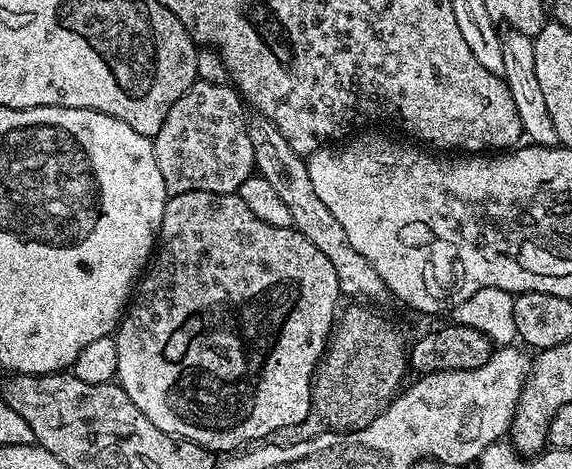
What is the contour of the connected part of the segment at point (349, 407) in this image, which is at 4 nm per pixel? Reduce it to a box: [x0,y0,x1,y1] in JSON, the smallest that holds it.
[265,304,409,447]

